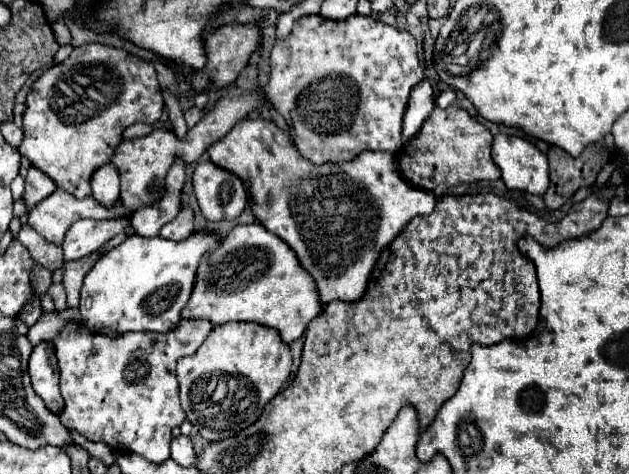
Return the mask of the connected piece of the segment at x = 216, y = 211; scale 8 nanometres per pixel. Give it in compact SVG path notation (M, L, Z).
M202 161L194 169L194 195L208 221L236 219L246 205L246 185L234 173Z

